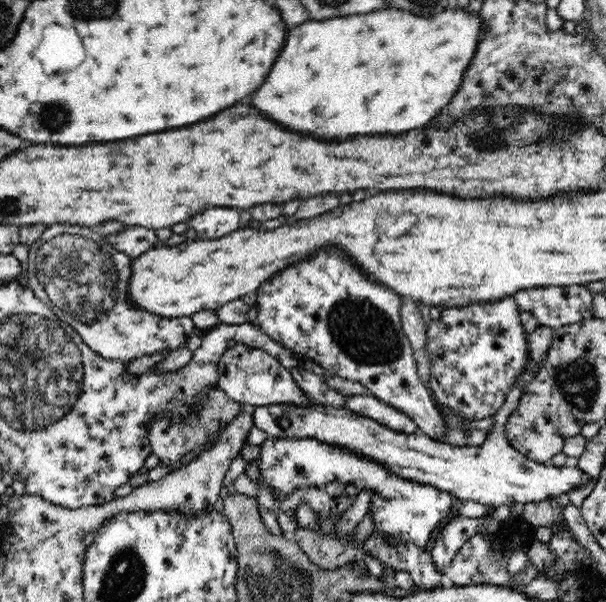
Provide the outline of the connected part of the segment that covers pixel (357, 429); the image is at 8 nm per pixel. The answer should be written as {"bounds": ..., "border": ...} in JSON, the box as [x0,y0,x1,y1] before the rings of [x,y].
{"bounds":[252,384,590,507],"border":[[[520,384],[508,392],[504,403],[494,414],[494,423],[484,442],[478,446],[454,446],[448,442],[438,442],[424,433],[406,434],[394,431],[372,418],[353,413],[345,407],[335,408],[322,404],[312,407],[298,407],[294,404],[256,406],[252,414],[254,426],[266,431],[272,438],[316,438],[342,446],[374,460],[388,468],[388,472],[405,480],[432,485],[451,493],[457,502],[478,501],[484,505],[498,507],[513,503],[565,498],[572,489],[588,485],[590,474],[578,468],[567,466],[546,466],[524,457],[508,441],[507,419],[516,410],[521,396]]]}

